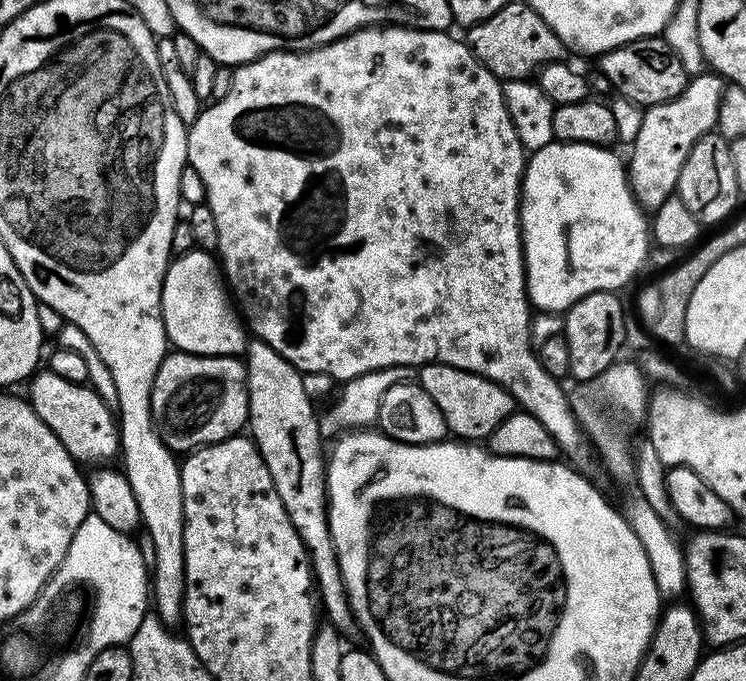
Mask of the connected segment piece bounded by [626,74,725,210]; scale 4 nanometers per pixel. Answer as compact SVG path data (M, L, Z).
M716 74L693 76L684 92L665 104L653 104L643 113L637 138L630 144L632 161L626 164L628 179L636 202L645 210L662 206L676 191L678 174L698 138L713 131L718 118L718 102L722 102L725 81Z

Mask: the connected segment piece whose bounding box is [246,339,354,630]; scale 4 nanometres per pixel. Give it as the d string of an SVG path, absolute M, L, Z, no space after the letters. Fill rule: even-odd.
M253 339L246 348L248 369L248 423L251 439L256 441L262 458L270 470L274 490L294 522L294 530L302 538L312 566L312 578L318 589L318 600L327 619L338 630L353 627L352 611L344 592L342 570L338 566L334 538L328 525L328 485L326 483L326 452L320 449L322 424L316 420L312 400L308 397L305 377L261 340Z

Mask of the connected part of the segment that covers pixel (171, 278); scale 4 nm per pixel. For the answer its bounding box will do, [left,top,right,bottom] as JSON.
[160,250,246,356]

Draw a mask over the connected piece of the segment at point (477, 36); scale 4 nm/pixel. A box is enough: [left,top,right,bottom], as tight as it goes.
[466,2,566,81]

